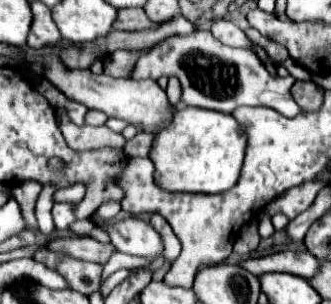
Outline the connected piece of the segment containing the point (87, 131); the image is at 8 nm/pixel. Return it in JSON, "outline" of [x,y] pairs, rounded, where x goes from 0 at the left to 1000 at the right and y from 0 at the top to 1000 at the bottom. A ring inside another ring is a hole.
{"outline":[[[169,362],[175,375],[175,414],[205,467],[211,487],[224,493],[296,493],[296,480],[344,480],[344,487],[369,487],[381,474],[369,441],[332,434],[320,414],[284,421],[284,414],[224,414],[193,362]]]}

